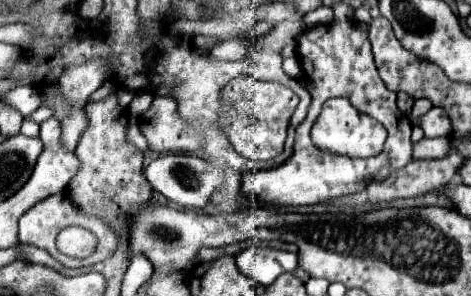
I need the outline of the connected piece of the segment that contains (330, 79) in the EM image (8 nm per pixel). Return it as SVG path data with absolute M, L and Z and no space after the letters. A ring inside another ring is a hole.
M354 19L316 25L298 37L296 51L300 65L308 77L308 91L312 95L312 101L308 105L306 119L296 129L294 155L276 169L246 173L242 179L242 193L256 193L256 199L260 203L274 207L312 205L324 199L358 193L366 187L368 181L384 179L392 169L404 167L412 161L412 123L398 109L397 93L392 93L384 85L384 81L380 81L380 75L372 61L368 31L364 31ZM330 97L346 97L356 109L360 109L360 113L368 113L372 119L380 121L386 127L388 139L384 143L384 149L376 157L340 157L336 153L320 153L320 149L312 145L310 129L320 113L322 103Z

